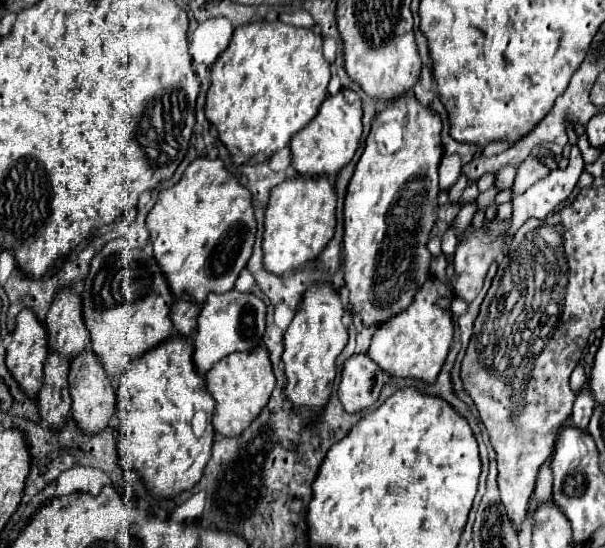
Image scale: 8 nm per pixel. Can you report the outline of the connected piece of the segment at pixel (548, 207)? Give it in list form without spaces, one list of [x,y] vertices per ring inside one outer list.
[[[572,146],[568,166],[550,170],[546,178],[530,186],[520,198],[512,200],[512,216],[510,226],[506,230],[506,244],[512,242],[514,232],[530,218],[546,218],[552,210],[556,210],[574,190],[580,174],[584,170],[584,160],[578,146]]]

